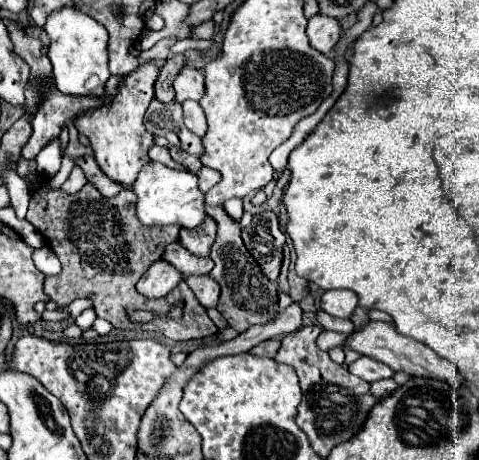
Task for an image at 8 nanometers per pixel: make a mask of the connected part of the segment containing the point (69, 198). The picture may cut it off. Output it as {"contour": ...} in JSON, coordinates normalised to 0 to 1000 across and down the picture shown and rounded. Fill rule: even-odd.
{"contour":[[[84,389],[71,398],[54,476],[75,493],[75,502],[92,515],[100,537],[121,554],[129,572],[129,593],[96,602],[92,611],[100,646],[125,667],[146,663],[163,646],[184,646],[196,654],[205,689],[230,698],[242,715],[330,720],[363,741],[447,728],[455,711],[434,693],[430,672],[413,663],[413,650],[405,637],[397,637],[388,615],[376,615],[372,628],[338,650],[309,650],[284,633],[284,611],[301,598],[313,572],[342,550],[351,528],[372,524],[376,493],[301,493],[280,463],[280,446],[284,428],[271,411],[255,411],[255,420],[238,428],[217,428],[192,398],[180,398],[163,420],[146,424],[129,411],[104,411],[104,389]],[[372,650],[384,650],[384,685],[372,698],[326,693],[317,702],[280,707],[263,689],[263,676],[271,672],[309,672],[342,685],[351,667]]]}

